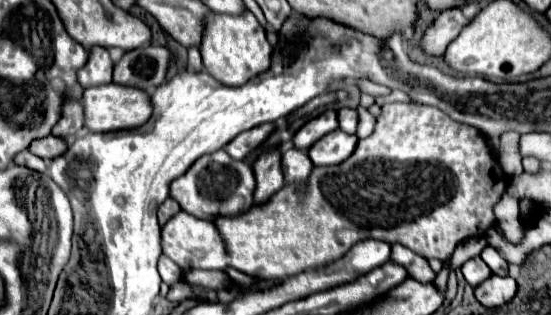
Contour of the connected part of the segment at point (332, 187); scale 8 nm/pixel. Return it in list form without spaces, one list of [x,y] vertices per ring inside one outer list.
[[[386,103],[380,109],[380,115],[376,117],[376,127],[372,131],[370,137],[366,139],[358,139],[358,145],[354,149],[354,153],[342,163],[342,165],[330,165],[330,167],[314,167],[310,177],[298,185],[284,185],[278,193],[274,193],[274,197],[270,197],[270,201],[262,203],[262,205],[254,205],[252,209],[244,211],[238,217],[220,217],[216,219],[216,227],[220,229],[224,241],[226,241],[226,249],[228,249],[228,261],[230,267],[236,267],[238,271],[244,271],[248,275],[254,277],[262,277],[266,281],[270,279],[286,279],[292,275],[298,275],[302,271],[308,269],[316,269],[320,265],[332,263],[340,257],[344,257],[348,253],[348,249],[352,245],[356,245],[362,239],[376,239],[376,241],[386,241],[390,245],[400,243],[400,245],[408,245],[408,249],[414,249],[414,253],[426,257],[426,259],[440,259],[444,261],[446,257],[450,257],[450,253],[454,253],[456,245],[462,243],[464,239],[472,239],[472,237],[484,237],[486,231],[490,227],[496,225],[496,215],[494,215],[494,205],[502,199],[506,187],[508,187],[510,179],[504,173],[504,169],[500,167],[498,159],[494,157],[486,137],[464,123],[458,123],[454,119],[450,119],[446,113],[442,113],[440,109],[434,109],[430,105],[416,105],[416,103]]]

